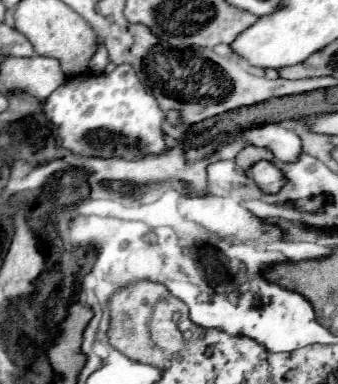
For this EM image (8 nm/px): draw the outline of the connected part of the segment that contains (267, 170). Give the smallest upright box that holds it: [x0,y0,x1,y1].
[247,161,285,193]

